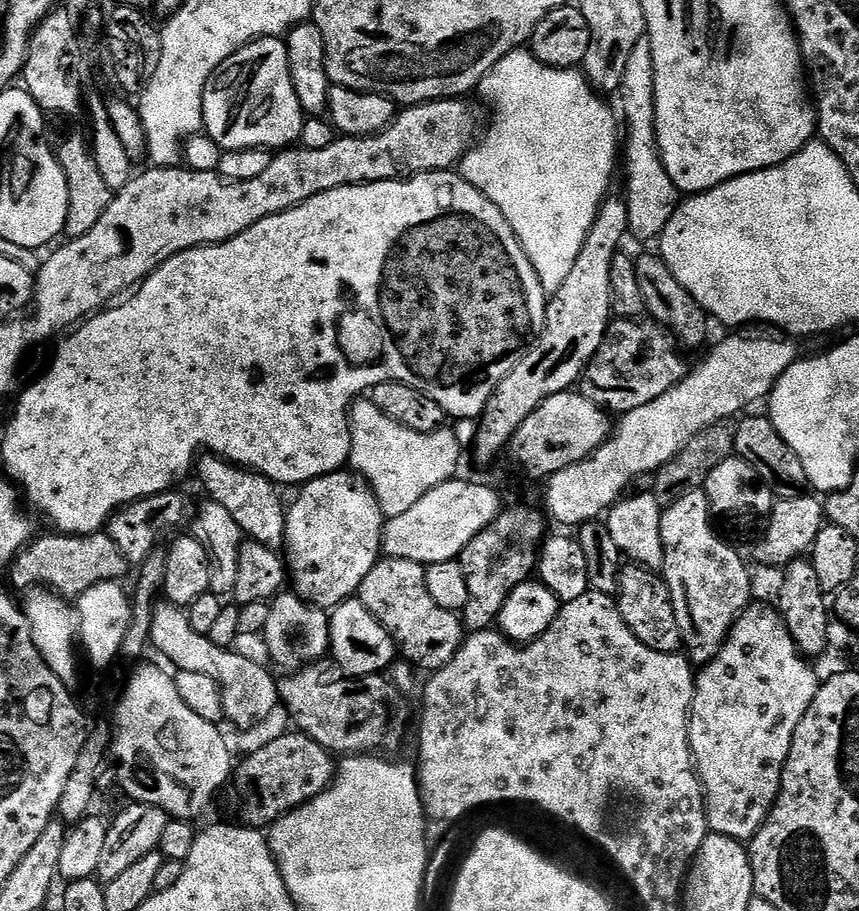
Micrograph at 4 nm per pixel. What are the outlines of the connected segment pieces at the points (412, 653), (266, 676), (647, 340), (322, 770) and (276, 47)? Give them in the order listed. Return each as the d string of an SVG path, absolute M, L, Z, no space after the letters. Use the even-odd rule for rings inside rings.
M381 558L376 561L374 570L366 574L358 599L392 635L399 655L417 669L425 668L425 673L431 674L452 661L466 639L466 629L457 613L442 610L442 606L430 598L424 569L425 565L410 562L406 558Z
M167 602L157 603L154 618L150 622L150 644L173 664L173 669L206 674L215 682L220 688L224 720L227 723L237 724L240 728L252 728L278 708L277 681L274 677L258 661L239 656L232 648L216 646L208 635L194 630L185 609Z
M651 318L613 319L608 326L607 334L604 335L602 346L598 346L594 358L584 368L584 374L578 381L578 391L581 396L612 414L638 410L638 406L646 406L646 402L662 398L666 390L684 380L686 367L684 368L684 360L679 354L681 355L676 341L663 324L658 324Z
M290 732L289 736L274 737L269 744L254 749L241 764L239 761L235 765L236 800L240 803L240 816L244 819L241 821L253 830L267 829L287 812L310 803L332 783L333 753L303 732Z
M263 36L226 58L204 87L203 131L226 152L247 148L284 150L302 134L306 108L299 104L291 81L287 48L283 39Z

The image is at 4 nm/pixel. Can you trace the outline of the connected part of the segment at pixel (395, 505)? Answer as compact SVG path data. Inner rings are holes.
M360 398L350 409L350 431L352 449L348 459L351 471L372 487L385 517L410 510L422 494L430 494L430 490L457 475L460 444L447 427L438 428L435 432L415 432L382 414L372 399Z

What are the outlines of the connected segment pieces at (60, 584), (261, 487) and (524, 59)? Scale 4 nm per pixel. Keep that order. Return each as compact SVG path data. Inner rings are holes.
M105 531L84 536L50 534L40 539L37 537L19 553L9 568L8 578L22 592L35 589L38 585L61 597L75 598L98 582L123 579L122 576L130 570L128 560Z
M204 454L199 457L194 468L195 475L200 475L200 484L205 488L207 499L218 502L238 522L241 533L249 541L260 542L264 536L283 537L286 530L285 501L280 501L277 485L256 472L249 472L247 468L240 468L221 456Z
M517 50L506 54L506 58L502 58L496 63L489 70L486 79L480 84L478 96L481 96L492 107L492 125L489 126L484 140L482 136L468 149L467 154L464 155L463 160L458 165L458 174L466 182L470 182L470 186L474 186L479 190L487 200L494 202L494 206L498 206L498 210L502 210L502 214L506 218L506 222L514 230L526 258L530 258L545 293L551 294L558 290L558 286L562 286L562 282L566 282L566 277L569 276L570 270L578 258L578 250L582 250L582 242L586 242L594 218L598 214L601 204L609 195L610 189L608 187L611 186L612 175L616 172L616 156L618 160L618 140L616 144L617 113L614 108L614 113L612 113L611 106L604 101L607 99L598 94L596 89L589 84L587 76L583 74L562 74L561 69L546 66L528 50Z

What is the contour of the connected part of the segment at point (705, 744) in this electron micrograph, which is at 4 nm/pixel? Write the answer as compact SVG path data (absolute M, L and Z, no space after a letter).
M749 603L744 613L736 620L736 625L728 632L728 637L720 648L719 654L706 665L699 669L696 676L696 693L690 696L690 719L688 720L688 744L692 747L692 758L694 767L700 777L700 782L704 790L704 810L708 813L708 826L711 831L729 836L741 842L751 841L752 836L764 825L774 802L780 793L780 779L784 773L784 767L790 754L790 746L794 738L794 730L798 722L806 714L810 702L814 702L816 692L819 690L822 680L816 677L816 672L811 668L809 661L801 655L796 648L795 640L787 628L779 611L775 607L767 608L764 604Z

